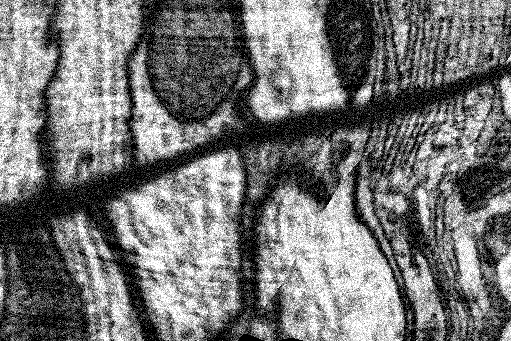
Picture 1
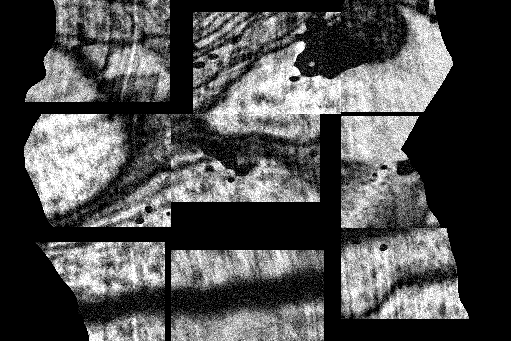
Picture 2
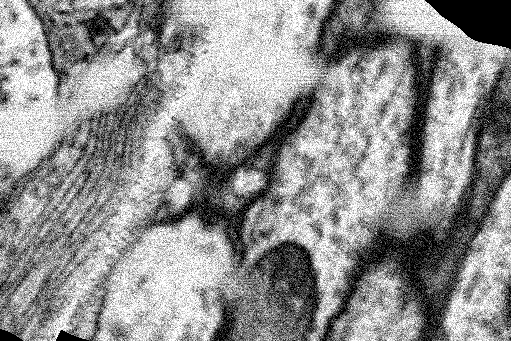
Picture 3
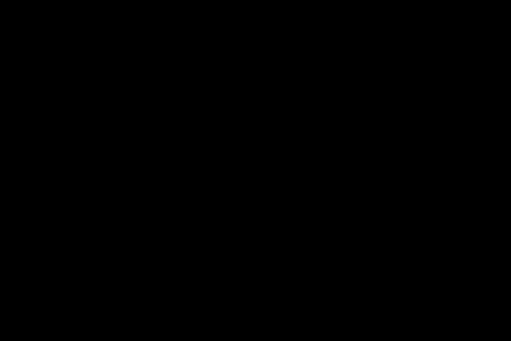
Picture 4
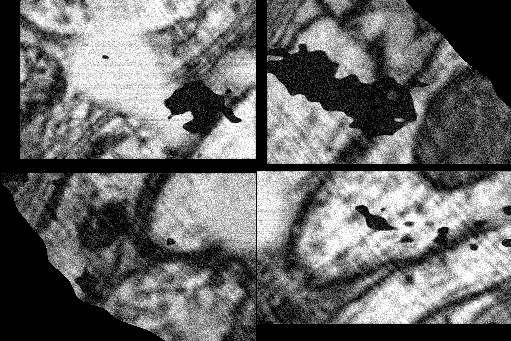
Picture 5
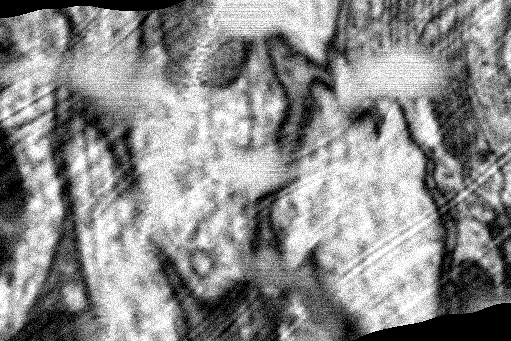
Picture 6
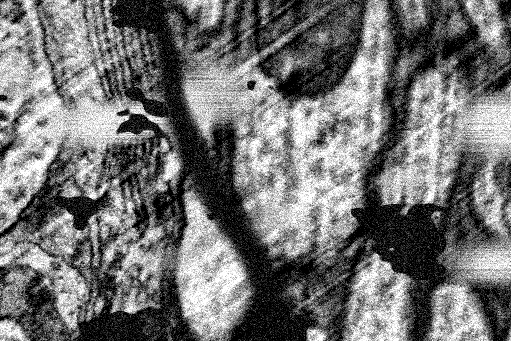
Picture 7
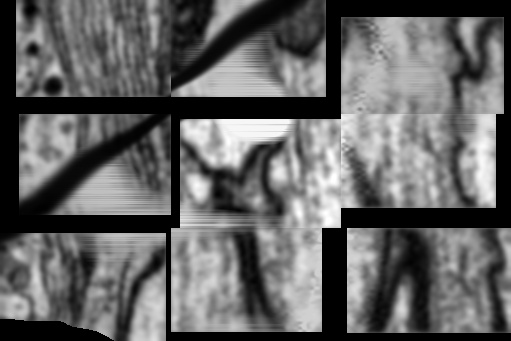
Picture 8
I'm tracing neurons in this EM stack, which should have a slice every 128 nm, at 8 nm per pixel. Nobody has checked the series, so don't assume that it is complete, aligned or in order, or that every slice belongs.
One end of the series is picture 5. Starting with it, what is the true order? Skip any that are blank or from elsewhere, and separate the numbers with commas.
5, 7, 6, 3, 1, 8, 2

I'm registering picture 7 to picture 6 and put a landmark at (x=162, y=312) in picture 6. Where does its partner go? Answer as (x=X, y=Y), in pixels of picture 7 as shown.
(x=359, y=309)

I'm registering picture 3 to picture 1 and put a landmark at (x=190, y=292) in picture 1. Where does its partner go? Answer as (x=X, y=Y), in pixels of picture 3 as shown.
(x=383, y=66)

